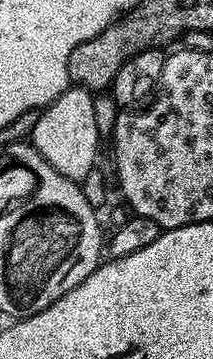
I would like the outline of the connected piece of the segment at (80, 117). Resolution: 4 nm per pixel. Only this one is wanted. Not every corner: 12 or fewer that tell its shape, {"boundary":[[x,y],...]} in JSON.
{"boundary":[[74,84],[29,141],[68,180],[96,169],[95,95]]}

